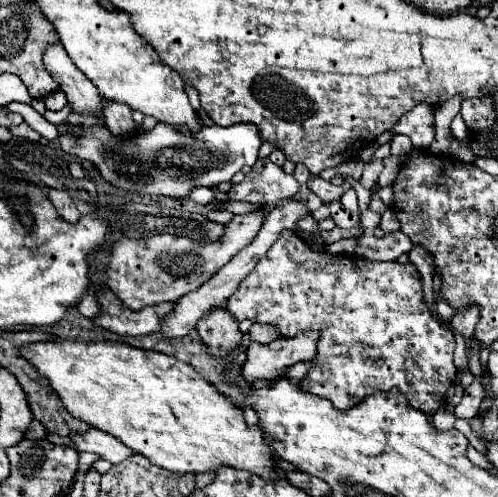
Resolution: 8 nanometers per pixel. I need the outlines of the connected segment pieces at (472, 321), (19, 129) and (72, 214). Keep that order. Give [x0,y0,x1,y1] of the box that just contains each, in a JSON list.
[[451,307,481,349],[11,123,39,141],[47,189,81,223]]

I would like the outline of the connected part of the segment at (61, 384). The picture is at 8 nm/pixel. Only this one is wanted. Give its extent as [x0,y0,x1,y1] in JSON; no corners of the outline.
[21,341,277,481]

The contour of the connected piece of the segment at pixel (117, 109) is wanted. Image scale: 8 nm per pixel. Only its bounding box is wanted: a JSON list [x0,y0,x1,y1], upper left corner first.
[101,99,137,137]

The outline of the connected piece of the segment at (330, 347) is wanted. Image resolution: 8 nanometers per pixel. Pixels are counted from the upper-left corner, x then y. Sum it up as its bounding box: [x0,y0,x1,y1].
[227,231,457,417]

